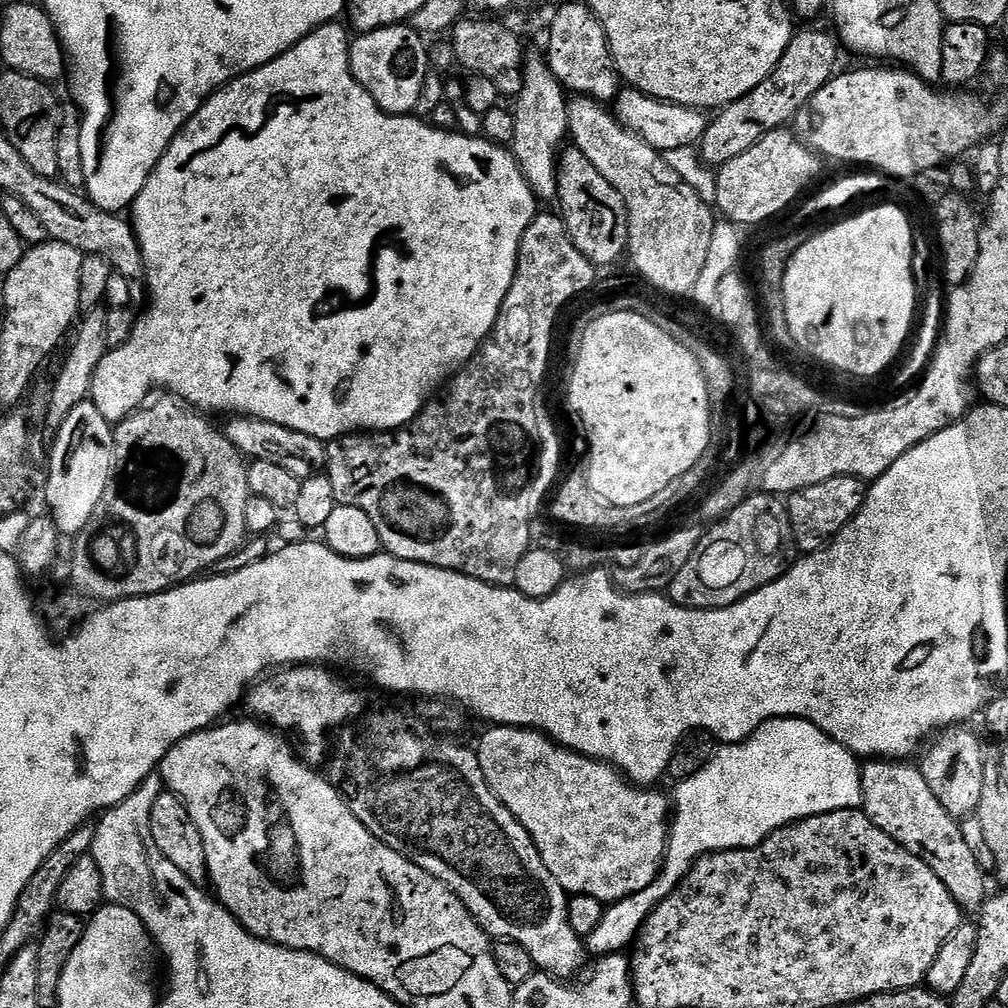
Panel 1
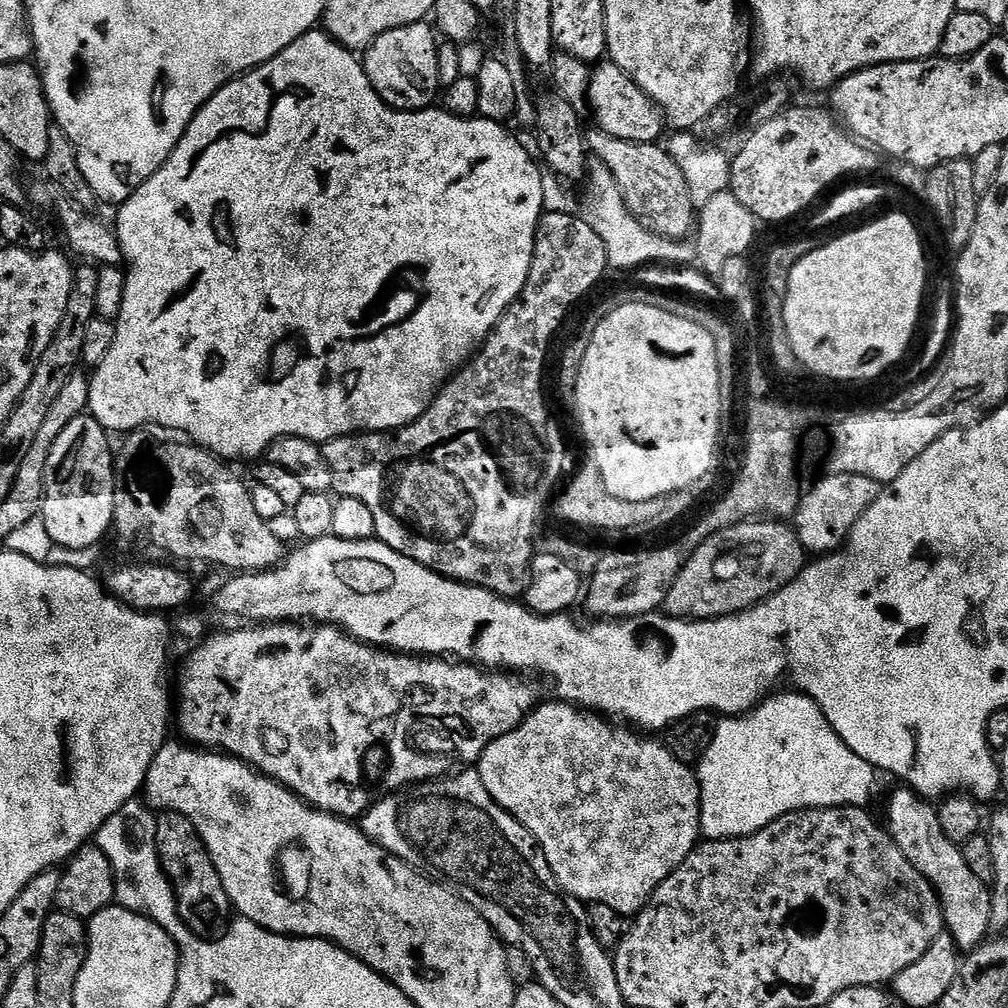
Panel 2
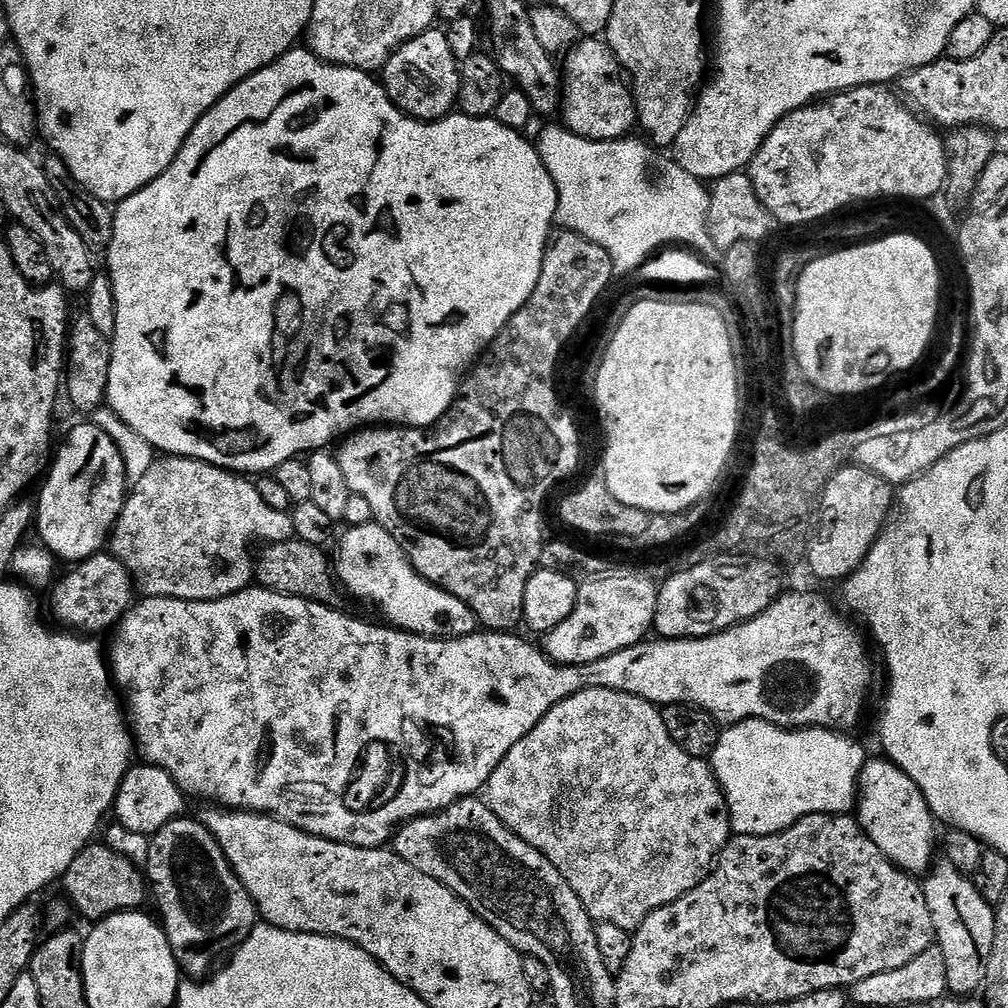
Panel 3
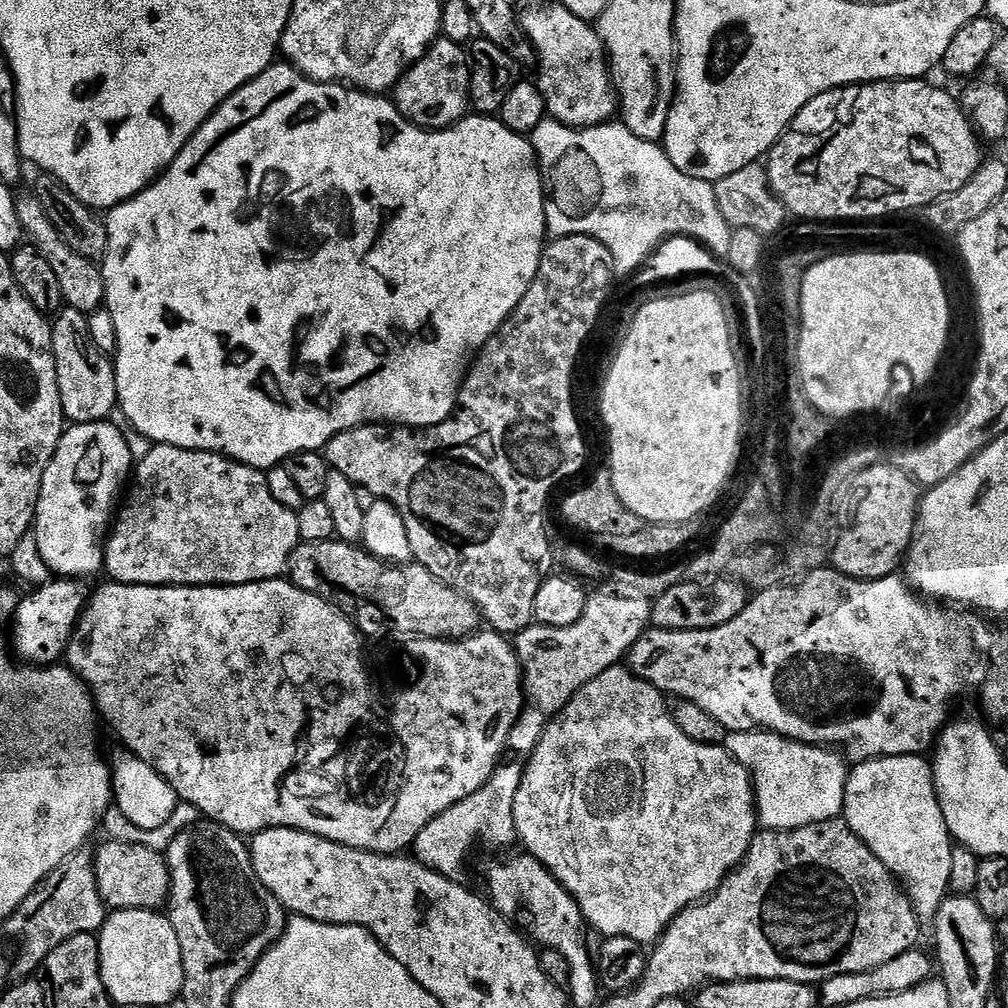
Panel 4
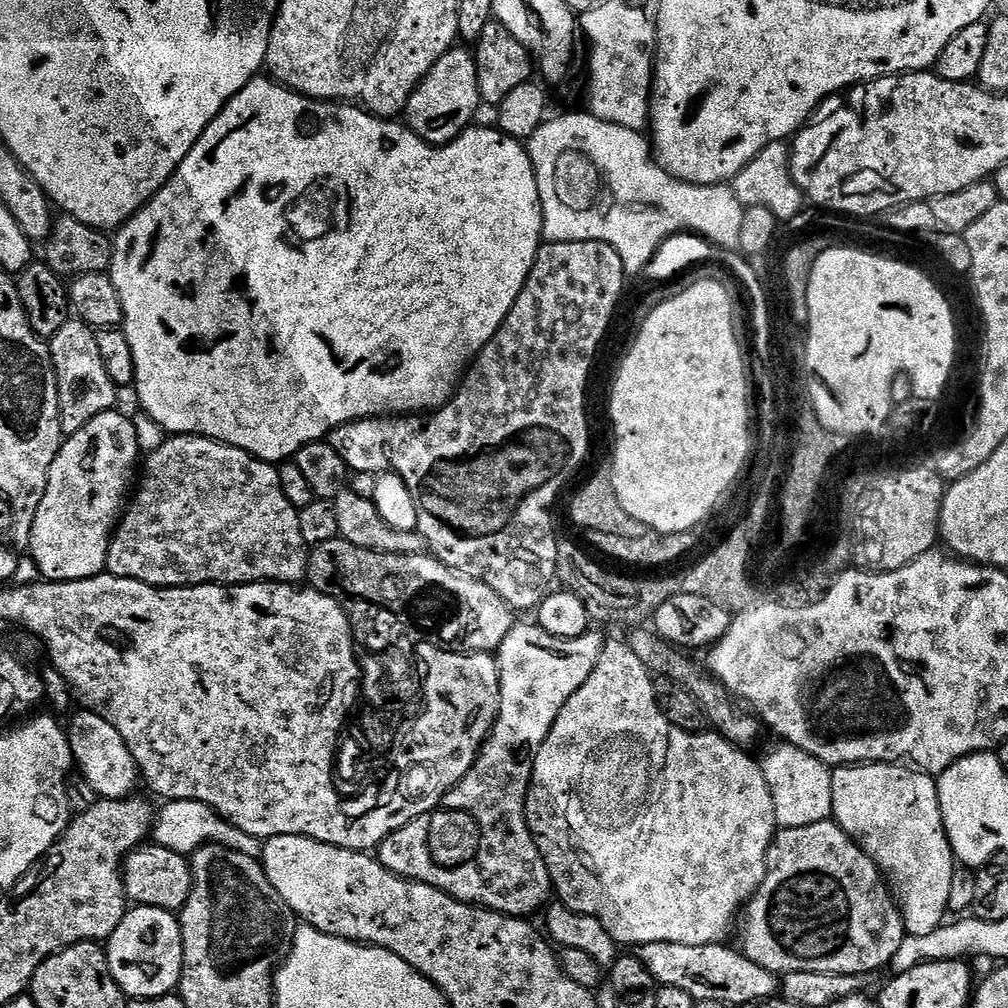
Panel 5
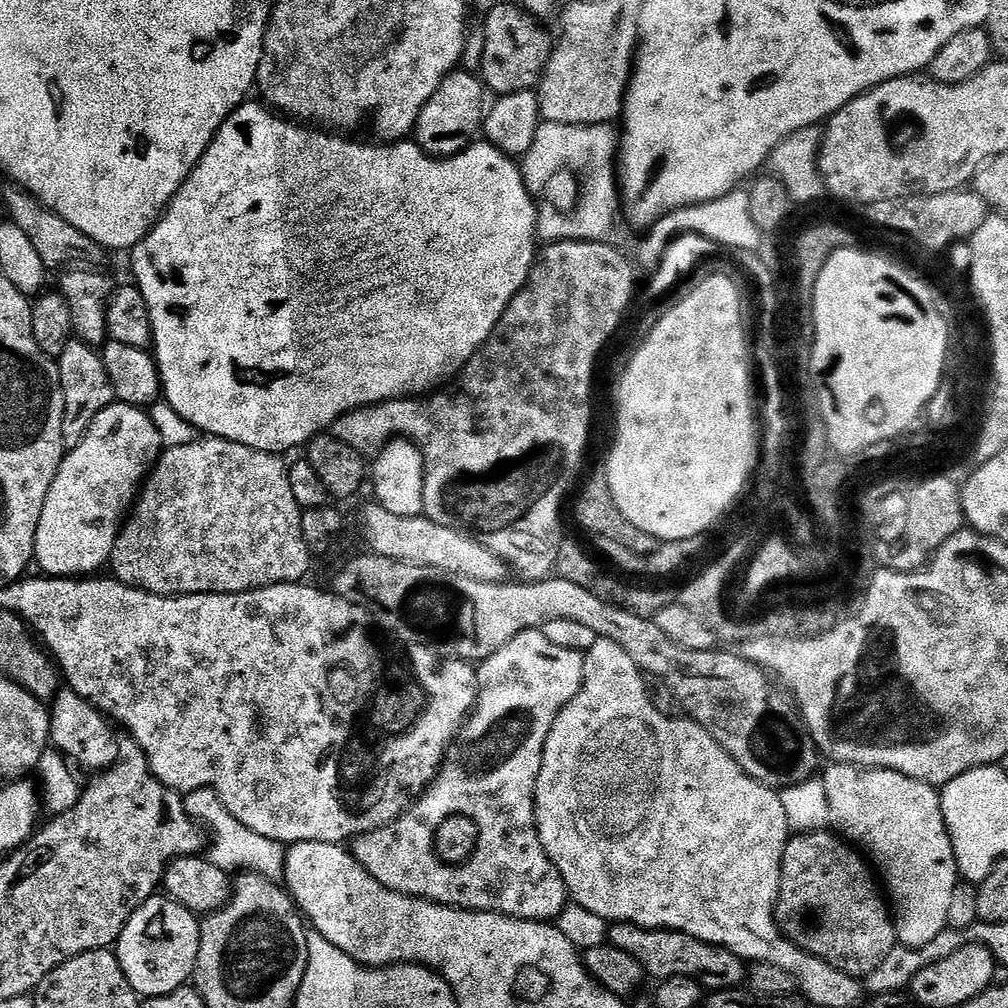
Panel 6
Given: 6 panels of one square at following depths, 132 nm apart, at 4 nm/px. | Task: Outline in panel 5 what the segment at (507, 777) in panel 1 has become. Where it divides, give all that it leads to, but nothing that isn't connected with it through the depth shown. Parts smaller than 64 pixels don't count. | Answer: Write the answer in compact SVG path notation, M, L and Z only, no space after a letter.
M609 639L586 682L562 706L546 742L536 751L532 781L528 784L528 801L524 813L534 842L542 854L559 903L580 915L596 916L620 946L650 942L678 942L682 946L706 946L727 941L732 923L737 923L736 908L743 909L768 873L768 851L777 834L774 798L766 786L764 769L747 756L743 747L734 745L712 730L683 732L666 719L656 701L656 689L648 668L634 654L631 643Z

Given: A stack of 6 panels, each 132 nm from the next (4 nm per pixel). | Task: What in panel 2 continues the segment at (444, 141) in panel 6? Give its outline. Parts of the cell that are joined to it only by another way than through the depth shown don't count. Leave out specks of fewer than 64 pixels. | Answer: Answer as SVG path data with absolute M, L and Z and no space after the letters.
M431 23L402 26L382 34L363 53L362 63L374 90L392 108L404 112L431 108L441 95L438 36Z

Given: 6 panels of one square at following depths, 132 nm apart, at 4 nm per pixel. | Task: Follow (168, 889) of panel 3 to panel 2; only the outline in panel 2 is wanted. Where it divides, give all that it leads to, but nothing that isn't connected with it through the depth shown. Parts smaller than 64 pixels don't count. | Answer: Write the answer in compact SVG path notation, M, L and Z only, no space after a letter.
M160 812L156 818L156 852L160 855L162 870L172 884L180 917L201 933L215 933L220 916L231 917L234 909L222 886L222 878L218 878L218 870L192 823L177 812Z

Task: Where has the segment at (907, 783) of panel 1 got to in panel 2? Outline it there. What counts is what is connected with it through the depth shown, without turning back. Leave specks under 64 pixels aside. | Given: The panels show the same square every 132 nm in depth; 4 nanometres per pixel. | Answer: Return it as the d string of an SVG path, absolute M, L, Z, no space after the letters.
M907 786L900 789L888 800L886 827L892 841L906 854L906 858L932 884L944 911L947 931L956 939L961 951L975 951L984 943L991 931L992 894L989 885L978 878L964 857L964 849L950 842L942 831L940 813L925 797L913 792Z

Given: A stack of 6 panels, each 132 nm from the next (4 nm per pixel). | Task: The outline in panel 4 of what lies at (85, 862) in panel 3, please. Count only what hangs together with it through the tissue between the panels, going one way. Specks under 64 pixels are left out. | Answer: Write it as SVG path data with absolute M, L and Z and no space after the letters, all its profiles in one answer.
M112 840L95 849L92 873L100 901L108 910L160 910L167 905L168 890L172 880L168 876L168 863L161 853L150 850L144 844L124 840Z

